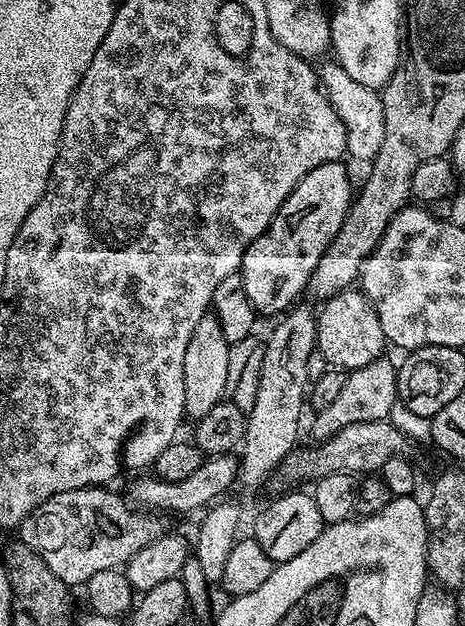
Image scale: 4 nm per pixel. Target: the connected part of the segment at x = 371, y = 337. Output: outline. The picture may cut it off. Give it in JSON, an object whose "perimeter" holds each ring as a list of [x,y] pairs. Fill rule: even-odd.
{"perimeter":[[[350,287],[339,291],[328,297],[320,308],[316,310],[316,352],[322,353],[330,366],[341,371],[352,371],[367,367],[367,363],[379,359],[386,352],[387,342],[383,327],[379,327],[379,315],[375,315],[375,307],[371,307],[360,288]]]}

